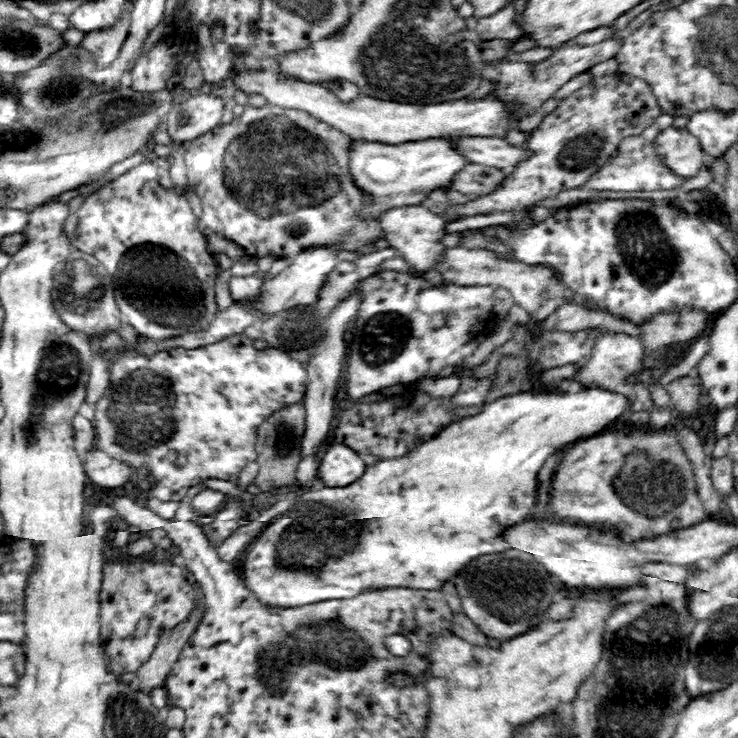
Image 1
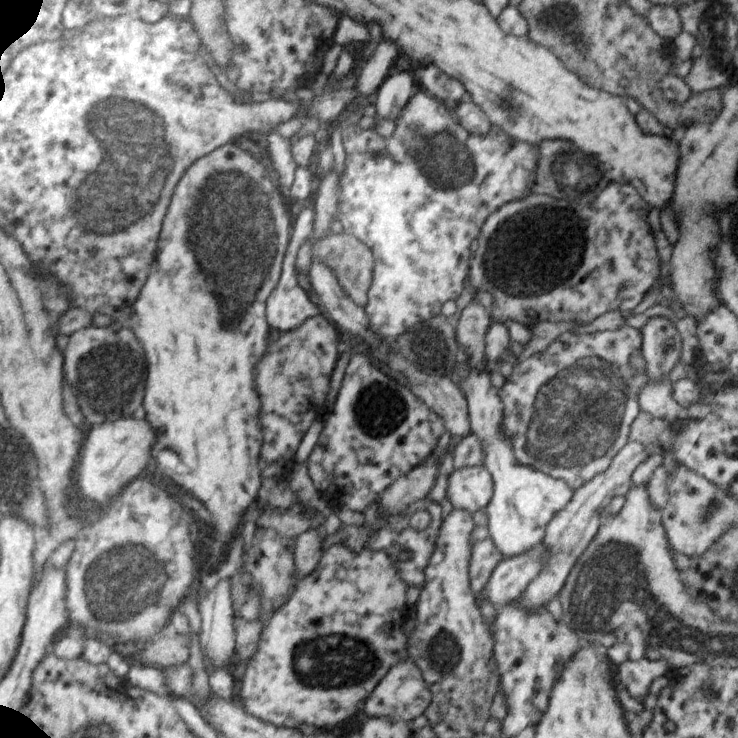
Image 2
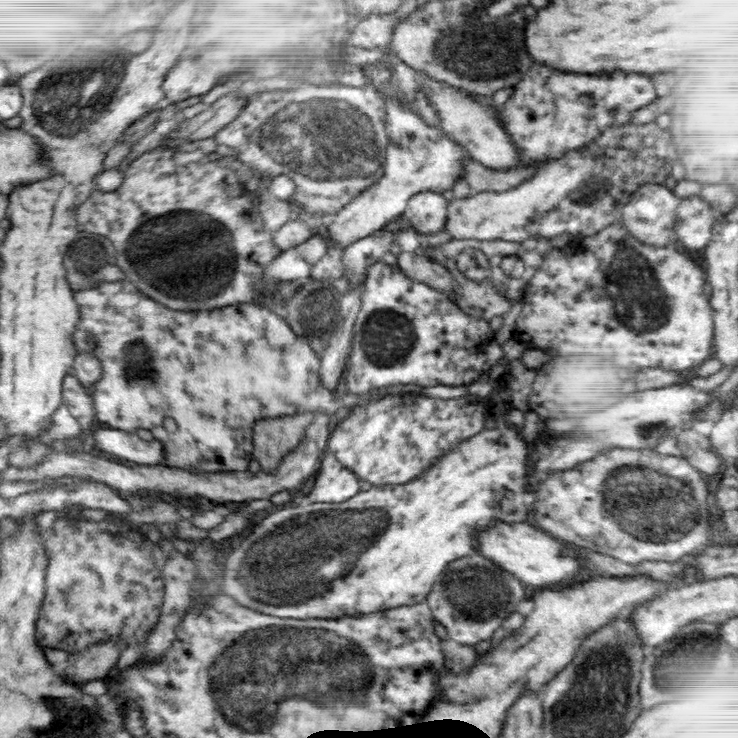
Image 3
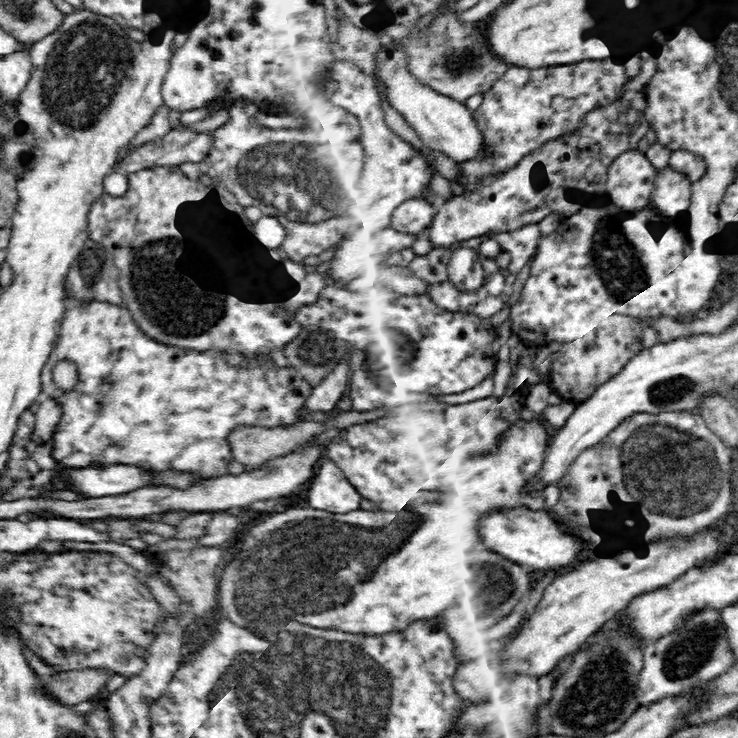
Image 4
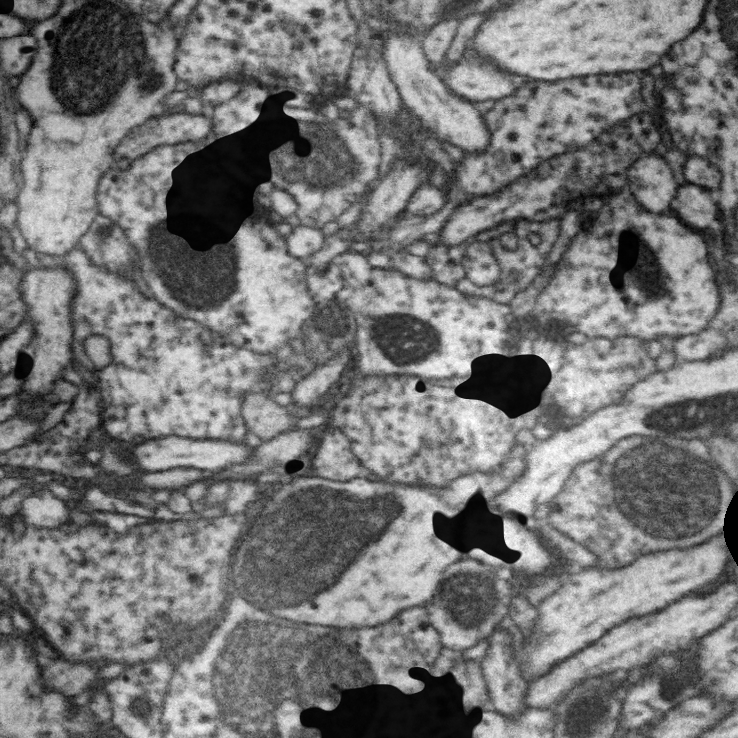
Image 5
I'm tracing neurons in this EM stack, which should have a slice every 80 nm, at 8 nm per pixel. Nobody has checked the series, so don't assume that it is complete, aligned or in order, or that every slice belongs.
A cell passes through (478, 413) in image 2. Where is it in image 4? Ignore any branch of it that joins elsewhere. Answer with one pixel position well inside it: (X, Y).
(394, 172)

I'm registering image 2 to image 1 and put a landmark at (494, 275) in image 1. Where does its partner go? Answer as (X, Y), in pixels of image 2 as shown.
(376, 516)

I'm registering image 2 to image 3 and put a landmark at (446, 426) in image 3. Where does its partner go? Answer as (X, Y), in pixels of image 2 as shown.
(277, 435)

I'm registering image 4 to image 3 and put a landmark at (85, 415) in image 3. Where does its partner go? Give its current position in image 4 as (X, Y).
(39, 458)

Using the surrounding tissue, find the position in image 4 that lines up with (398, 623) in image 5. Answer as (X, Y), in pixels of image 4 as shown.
(414, 633)

